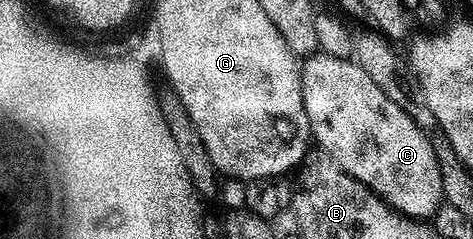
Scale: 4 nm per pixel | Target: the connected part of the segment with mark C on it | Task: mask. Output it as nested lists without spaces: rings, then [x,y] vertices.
[[[314,53],[301,63],[301,88],[303,89],[303,105],[307,109],[309,134],[312,142],[320,150],[326,151],[347,174],[370,187],[382,201],[390,203],[399,213],[425,221],[438,211],[443,202],[441,197],[443,177],[439,177],[439,161],[435,161],[435,149],[431,145],[429,135],[421,131],[419,125],[415,125],[415,121],[411,121],[411,117],[407,117],[407,113],[403,109],[399,109],[399,105],[395,105],[395,101],[391,101],[387,97],[387,93],[383,93],[383,89],[379,89],[379,85],[375,85],[375,81],[371,81],[371,77],[367,77],[367,73],[363,73],[363,69],[357,62],[353,59],[340,59],[324,53]]]

